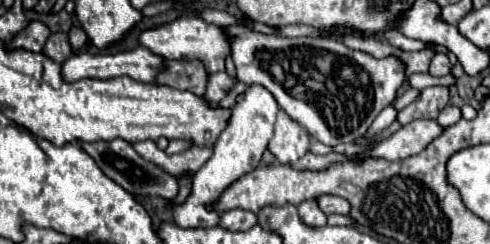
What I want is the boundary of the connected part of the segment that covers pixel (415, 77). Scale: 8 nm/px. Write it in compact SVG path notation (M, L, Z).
M415 73L408 77L409 83L413 88L422 90L433 85L453 85L455 79L453 75L447 77L431 77L429 73Z

